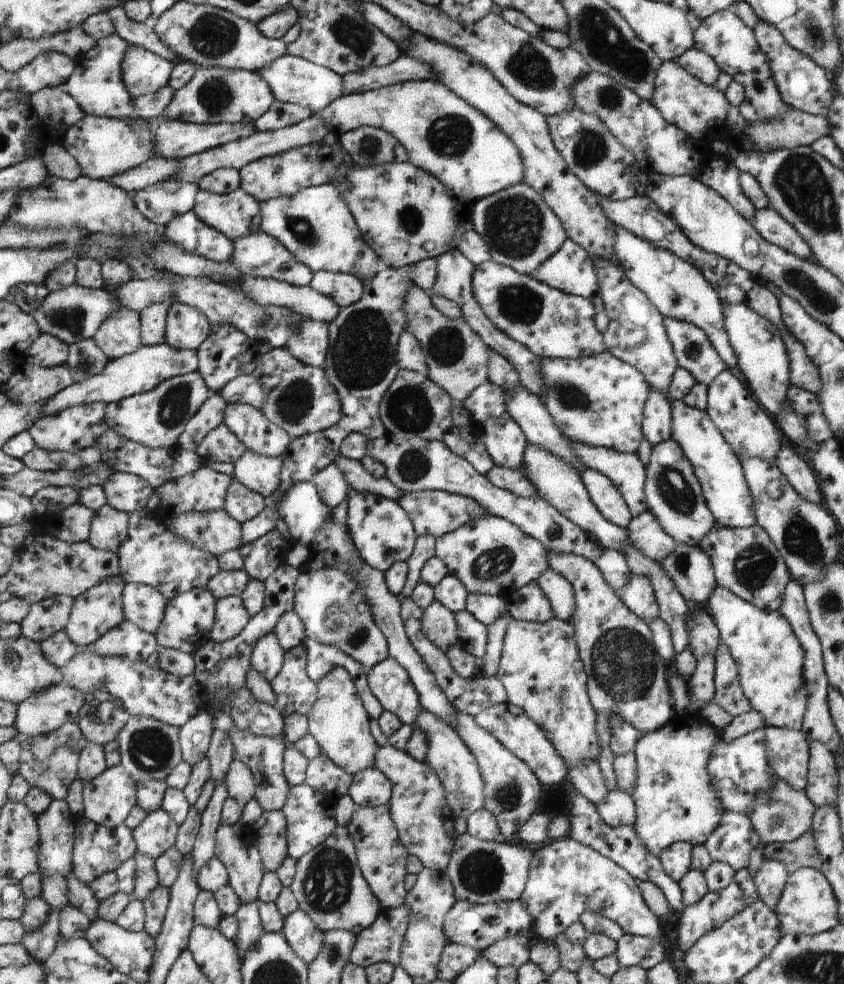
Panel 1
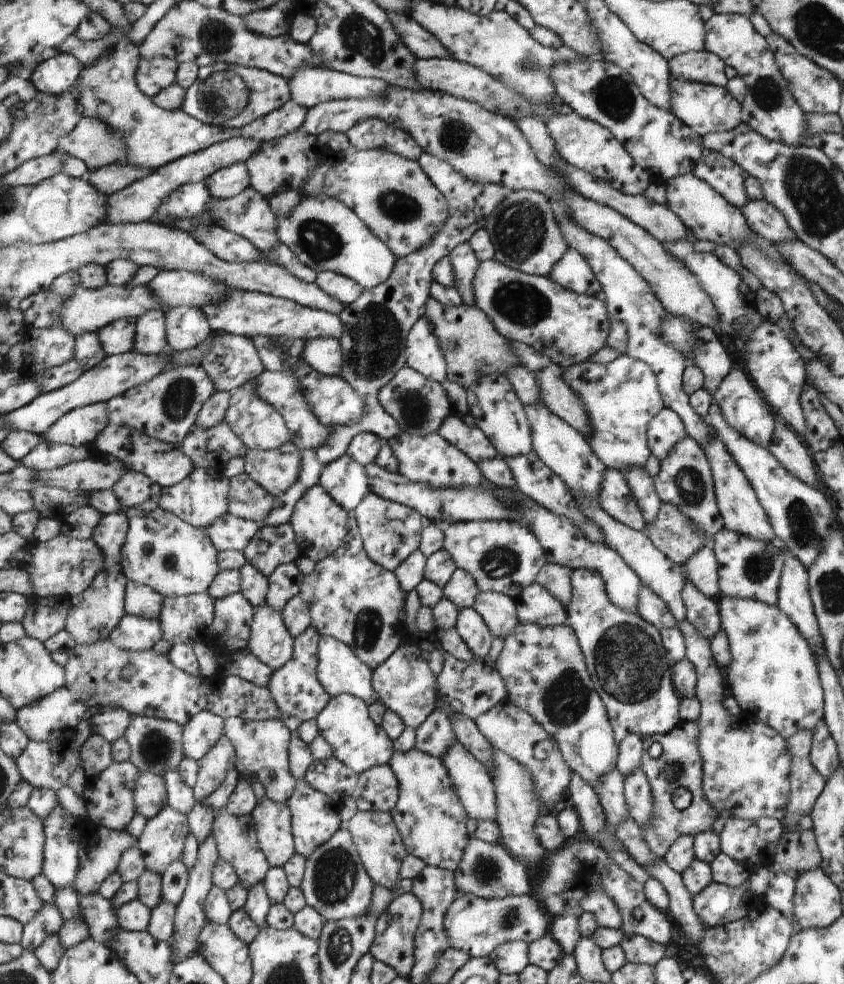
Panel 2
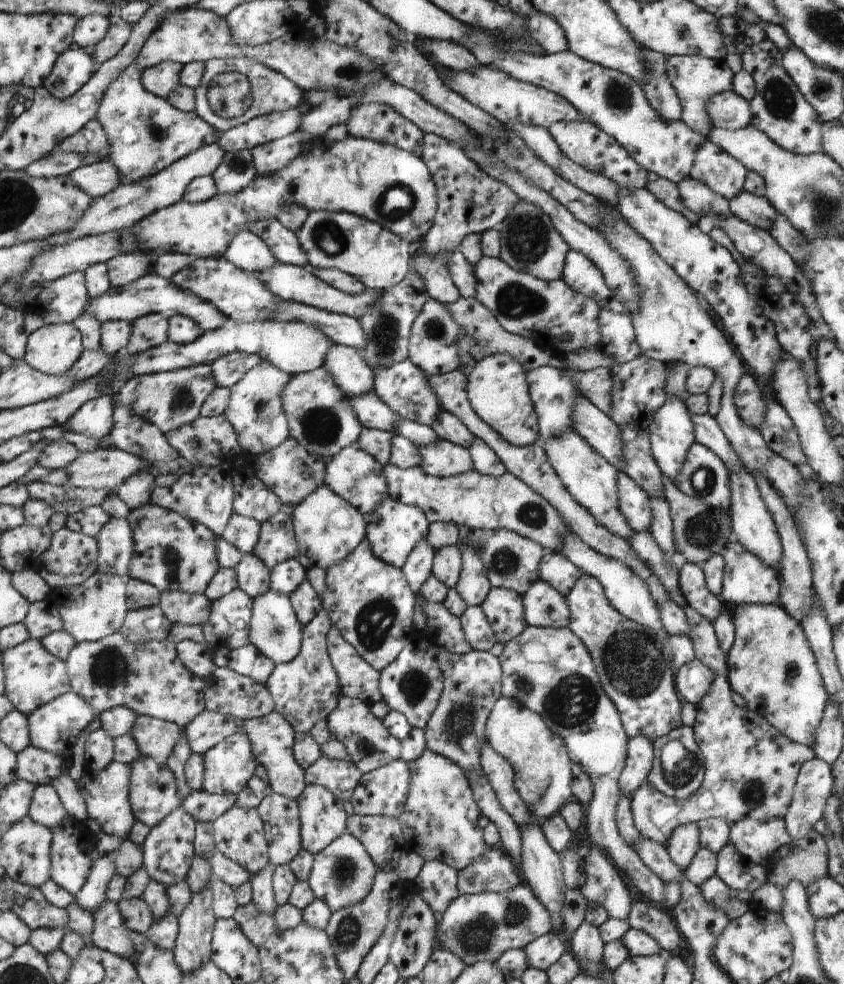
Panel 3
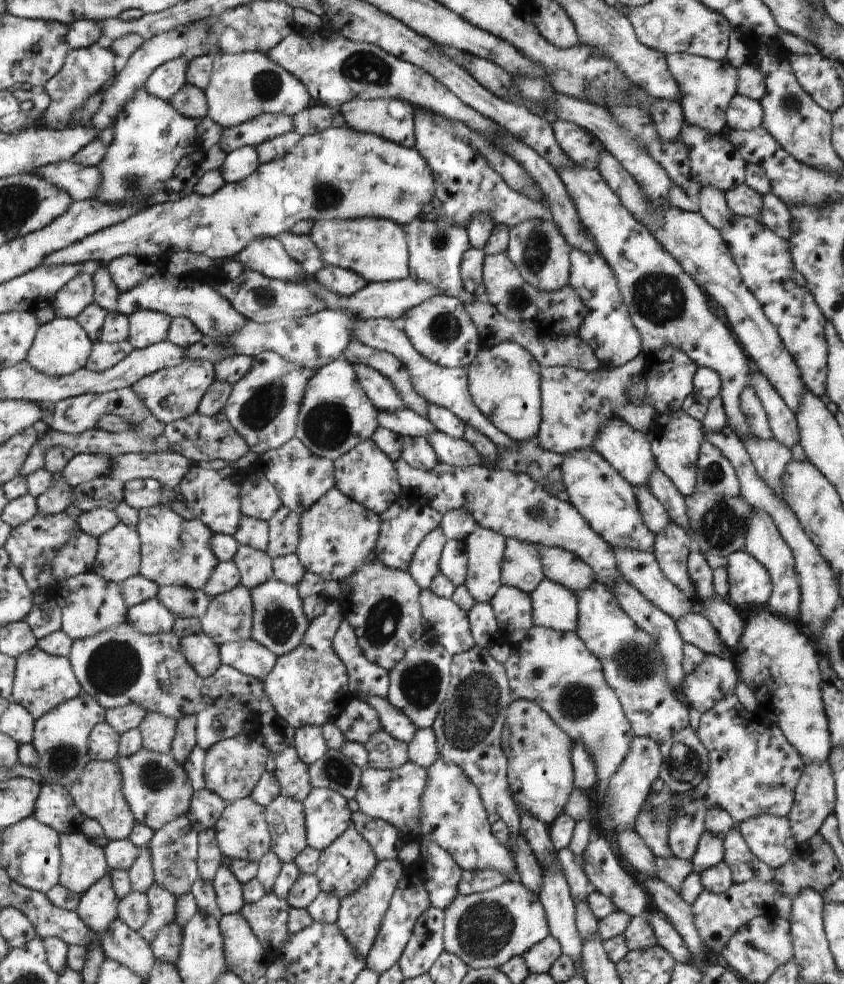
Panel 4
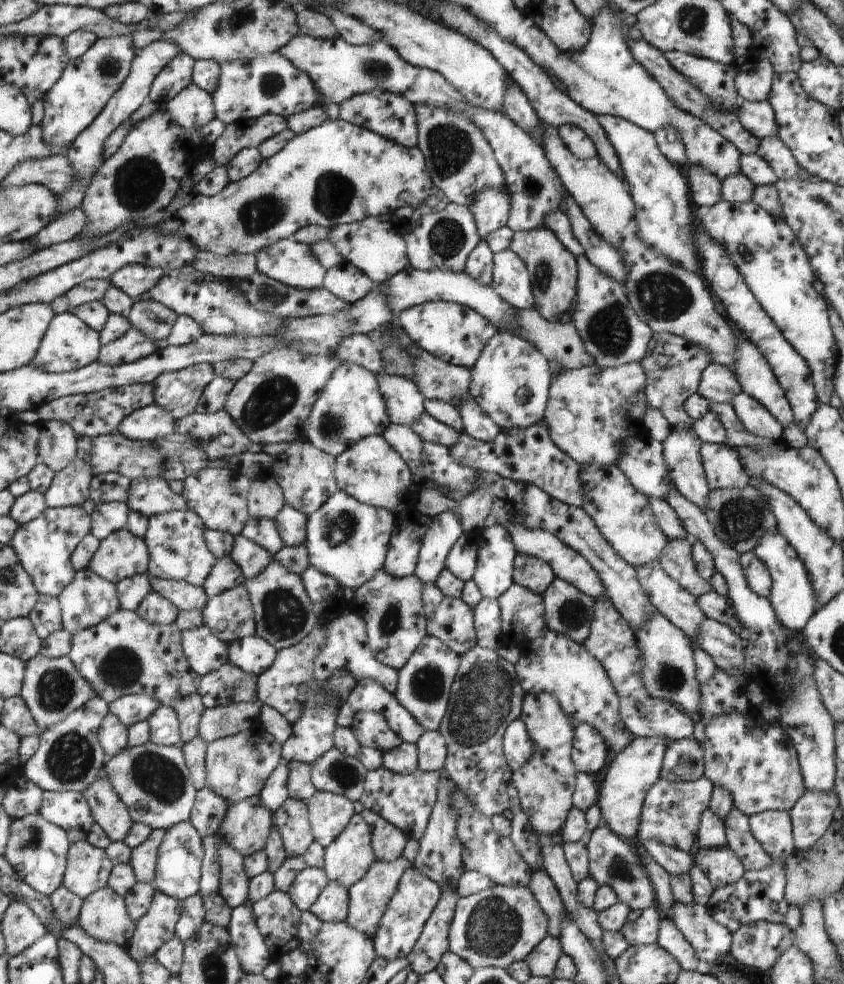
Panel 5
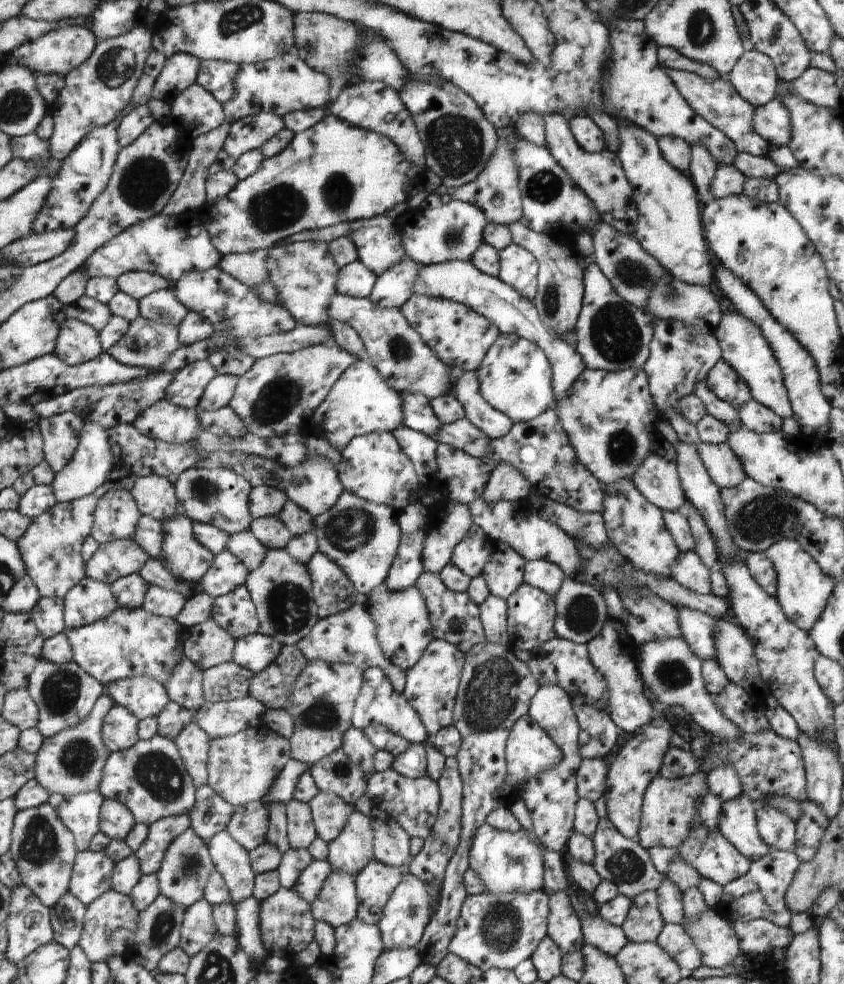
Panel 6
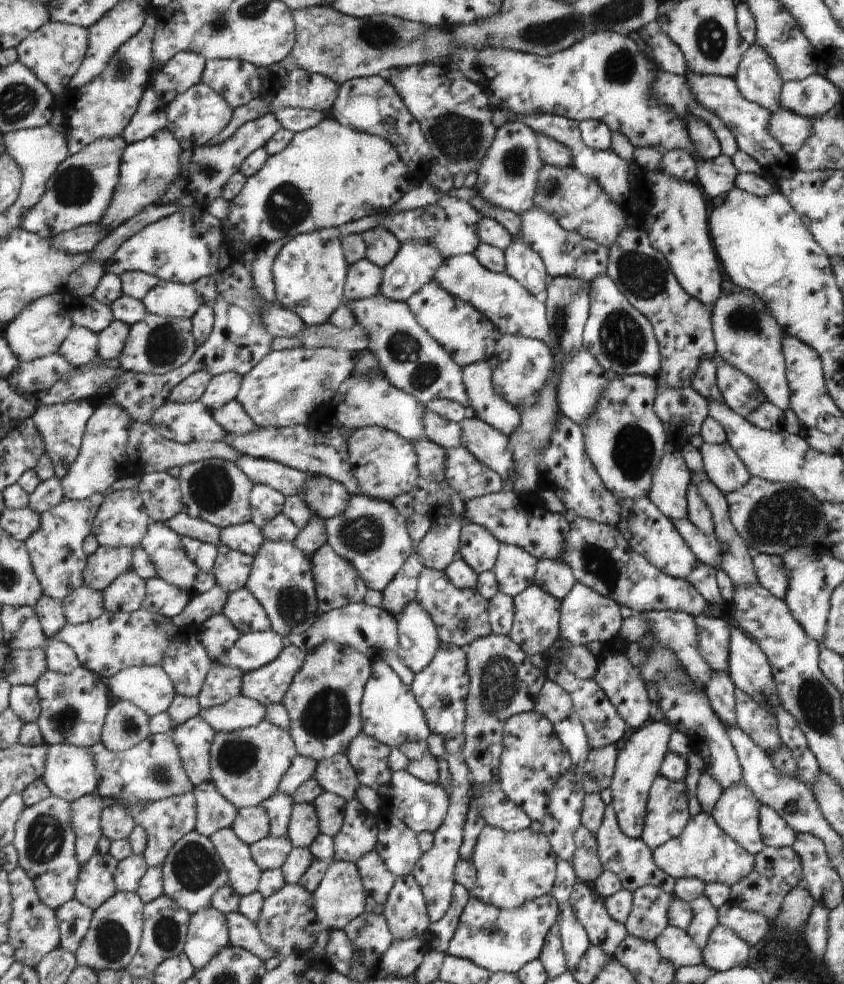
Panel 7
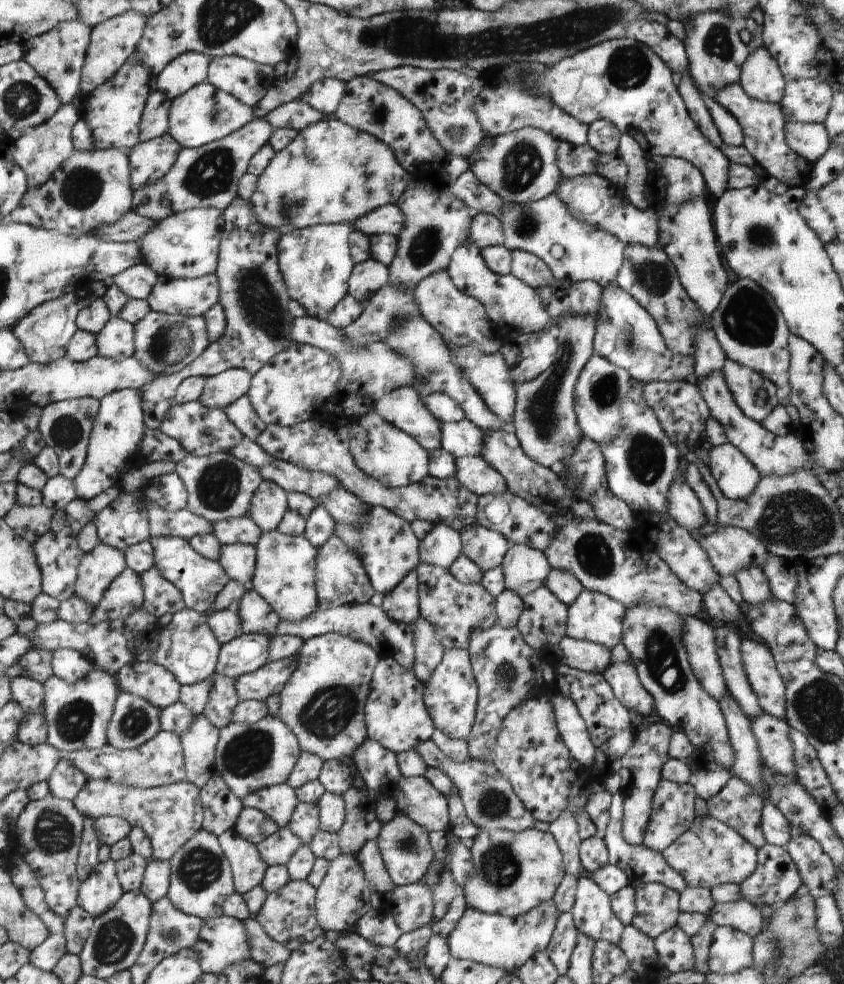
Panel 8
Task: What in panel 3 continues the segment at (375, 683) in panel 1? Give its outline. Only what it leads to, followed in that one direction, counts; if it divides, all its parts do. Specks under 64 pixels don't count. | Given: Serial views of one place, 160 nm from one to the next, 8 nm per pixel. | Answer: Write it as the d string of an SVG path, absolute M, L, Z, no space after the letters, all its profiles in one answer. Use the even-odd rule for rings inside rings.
M411 642L400 651L400 654L383 668L380 678L380 693L390 710L404 714L411 728L421 731L429 724L429 718L437 708L444 692L444 672L437 659L440 647L434 643Z

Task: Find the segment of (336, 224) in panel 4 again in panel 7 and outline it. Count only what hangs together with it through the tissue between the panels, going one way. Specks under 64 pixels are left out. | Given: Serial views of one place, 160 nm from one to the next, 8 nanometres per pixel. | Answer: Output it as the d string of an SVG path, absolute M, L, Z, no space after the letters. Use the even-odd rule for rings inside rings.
M382 226L374 227L360 234L366 245L366 259L379 267L388 266L400 252L401 241Z

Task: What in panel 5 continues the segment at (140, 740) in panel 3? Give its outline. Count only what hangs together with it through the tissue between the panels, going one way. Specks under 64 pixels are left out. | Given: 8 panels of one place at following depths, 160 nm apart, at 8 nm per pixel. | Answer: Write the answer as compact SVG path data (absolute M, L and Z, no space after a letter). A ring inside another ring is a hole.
M160 705L146 721L150 726L150 741L165 746L182 746L181 720L170 706Z

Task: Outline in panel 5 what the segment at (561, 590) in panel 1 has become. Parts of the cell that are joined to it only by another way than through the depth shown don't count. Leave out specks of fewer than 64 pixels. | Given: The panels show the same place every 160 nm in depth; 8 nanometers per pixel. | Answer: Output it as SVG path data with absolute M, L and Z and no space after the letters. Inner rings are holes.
M508 524L507 530L510 538L513 540L513 545L517 548L517 553L544 559L553 568L554 575L557 576L557 579L563 579L565 582L574 584L578 590L582 590L584 594L588 594L594 600L608 600L606 588L604 588L600 576L592 568L590 562L587 562L582 554L578 554L568 544L564 544L557 534L550 534L550 532L542 530L542 528L530 530L530 528L522 526L522 524Z

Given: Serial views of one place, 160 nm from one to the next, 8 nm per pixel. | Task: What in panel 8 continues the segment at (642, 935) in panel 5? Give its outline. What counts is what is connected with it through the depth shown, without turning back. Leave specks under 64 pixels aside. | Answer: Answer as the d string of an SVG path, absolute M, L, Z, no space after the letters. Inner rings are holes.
M646 883L635 890L636 916L631 925L655 939L677 925L679 892L660 883Z

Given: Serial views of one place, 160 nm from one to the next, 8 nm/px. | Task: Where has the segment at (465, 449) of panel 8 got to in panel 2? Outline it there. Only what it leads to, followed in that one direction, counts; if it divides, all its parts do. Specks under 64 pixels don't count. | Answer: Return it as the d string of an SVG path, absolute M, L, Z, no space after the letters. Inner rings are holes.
M318 337L305 342L303 362L320 375L340 376L342 361L344 355L341 354L341 343L337 338Z

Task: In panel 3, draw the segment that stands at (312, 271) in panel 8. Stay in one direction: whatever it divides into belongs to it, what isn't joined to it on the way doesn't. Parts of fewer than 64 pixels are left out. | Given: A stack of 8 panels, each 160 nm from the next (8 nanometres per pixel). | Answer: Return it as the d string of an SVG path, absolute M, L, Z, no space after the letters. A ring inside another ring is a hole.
M246 229L234 236L222 258L246 273L253 274L272 268L277 262L270 247L258 235Z

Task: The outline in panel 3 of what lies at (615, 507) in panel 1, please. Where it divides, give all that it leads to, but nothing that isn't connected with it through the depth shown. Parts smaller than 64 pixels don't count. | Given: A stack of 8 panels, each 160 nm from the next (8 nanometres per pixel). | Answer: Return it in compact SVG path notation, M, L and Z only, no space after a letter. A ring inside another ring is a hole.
M624 471L618 473L617 502L622 516L634 532L646 532L652 524L649 494L638 486Z

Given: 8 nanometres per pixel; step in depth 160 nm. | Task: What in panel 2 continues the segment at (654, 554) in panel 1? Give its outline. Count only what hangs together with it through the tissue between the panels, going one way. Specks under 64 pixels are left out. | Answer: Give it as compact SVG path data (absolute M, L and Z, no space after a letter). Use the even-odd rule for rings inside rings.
M664 503L656 518L646 526L652 544L674 564L682 566L698 549L710 545L710 537L695 533L679 507Z

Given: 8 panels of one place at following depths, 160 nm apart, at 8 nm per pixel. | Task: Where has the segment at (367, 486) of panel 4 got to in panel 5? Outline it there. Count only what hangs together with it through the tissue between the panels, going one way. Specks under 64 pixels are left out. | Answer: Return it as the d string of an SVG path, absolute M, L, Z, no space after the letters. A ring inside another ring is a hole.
M371 435L351 445L336 459L336 480L340 491L360 503L384 508L397 515L398 504L402 502L402 494L412 482L412 474L402 456L384 440L384 436Z

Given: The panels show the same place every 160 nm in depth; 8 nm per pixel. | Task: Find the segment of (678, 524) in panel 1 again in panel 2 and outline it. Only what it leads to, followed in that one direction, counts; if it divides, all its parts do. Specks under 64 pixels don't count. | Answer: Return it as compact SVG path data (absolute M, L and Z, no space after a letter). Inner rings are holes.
M686 434L675 444L670 454L659 463L660 470L652 477L654 488L663 504L668 503L679 507L689 518L695 533L710 537L711 540L717 532L725 528L725 523L716 504L710 465L700 443Z

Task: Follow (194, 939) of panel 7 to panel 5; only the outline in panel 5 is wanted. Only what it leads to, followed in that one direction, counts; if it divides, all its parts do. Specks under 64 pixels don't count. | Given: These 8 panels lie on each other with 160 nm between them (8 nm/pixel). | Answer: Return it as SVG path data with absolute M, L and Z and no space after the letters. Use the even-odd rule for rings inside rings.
M196 894L181 902L181 914L176 924L175 936L182 942L190 942L201 929L206 918L205 899Z

